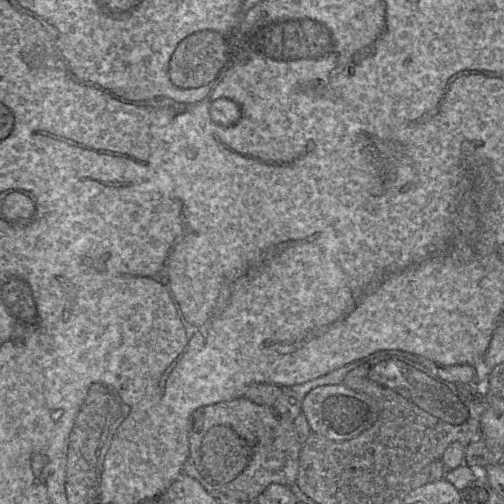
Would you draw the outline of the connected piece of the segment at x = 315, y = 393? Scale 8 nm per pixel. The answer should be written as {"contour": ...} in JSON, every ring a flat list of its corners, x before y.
{"contour":[[325,385,314,388,302,400,301,411,311,432,333,441,354,438,370,428,379,416,379,405,369,395,356,392,345,385]]}

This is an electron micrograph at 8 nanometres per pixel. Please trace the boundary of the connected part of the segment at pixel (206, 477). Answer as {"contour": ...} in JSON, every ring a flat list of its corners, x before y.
{"contour":[[239,397,230,401,223,401,208,406,198,408,191,417,189,429,189,459,192,460,193,465,200,475,199,482,205,490,214,498,218,496,227,496,236,499,243,503,255,503,256,498,264,491,264,489,272,484,277,483,281,485,291,486,296,481,298,473,299,456,301,452,301,443,299,442,294,423,282,419,272,406,265,406,256,404,246,397]]}

